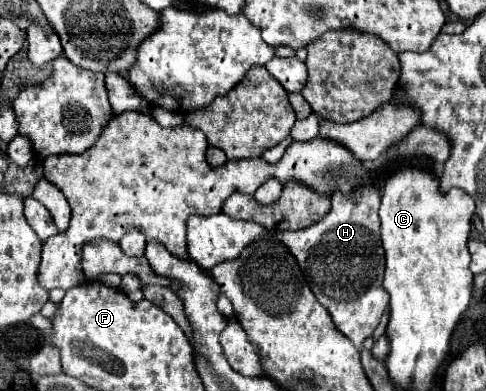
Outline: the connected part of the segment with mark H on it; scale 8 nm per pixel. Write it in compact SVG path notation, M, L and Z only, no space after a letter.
M360 187L352 195L336 193L336 197L332 197L332 209L322 221L302 231L286 231L272 235L276 243L284 243L284 247L290 249L302 273L306 275L308 283L312 285L316 299L328 309L336 329L342 335L346 335L356 349L362 349L362 341L372 335L372 331L380 323L382 313L388 307L388 293L380 287L384 277L384 249L380 243L378 205L380 205L380 193L376 187Z

